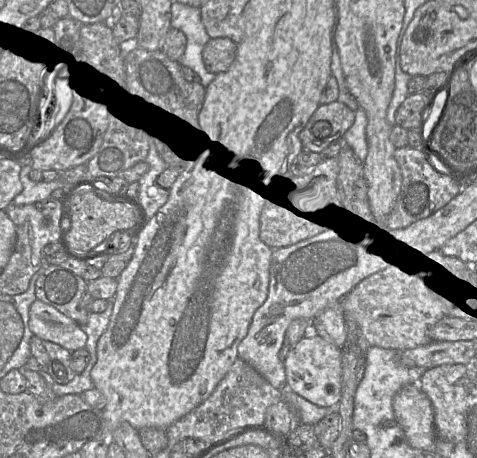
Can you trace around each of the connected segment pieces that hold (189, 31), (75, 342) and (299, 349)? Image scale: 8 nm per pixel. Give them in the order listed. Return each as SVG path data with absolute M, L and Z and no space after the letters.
M172 1L171 26L182 31L187 38L180 64L193 69L199 75L200 83L207 88L217 74L209 72L202 59L202 51L210 37L202 23L200 8Z
M38 299L29 310L29 328L42 341L58 344L71 353L85 348L87 342L86 333L73 319Z
M309 332L286 355L286 385L297 395L320 407L337 406L341 400L342 350Z

